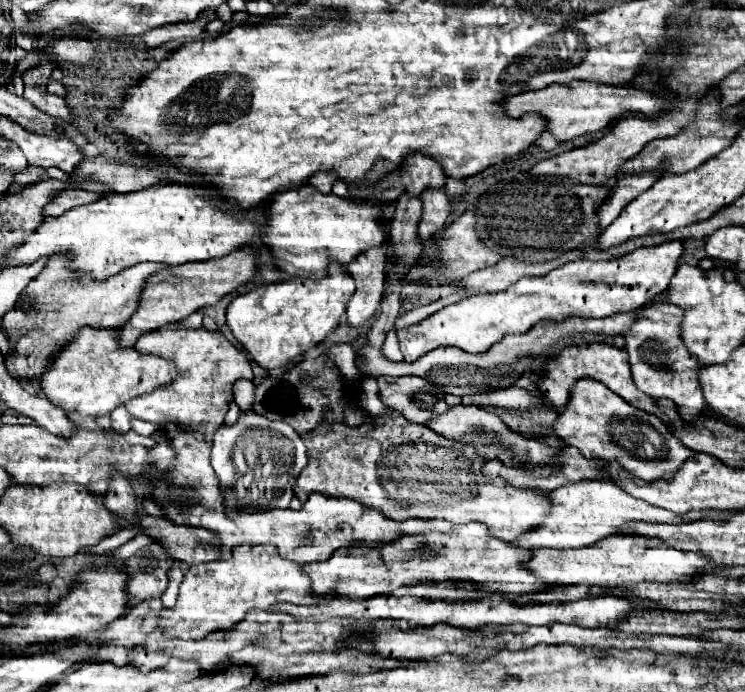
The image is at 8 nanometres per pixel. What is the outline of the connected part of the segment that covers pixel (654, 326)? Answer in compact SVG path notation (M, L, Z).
M655 302L639 310L639 318L631 324L625 336L625 350L631 352L631 374L635 386L653 398L671 398L685 422L691 422L705 410L705 398L699 388L699 362L683 346L679 324L683 310L667 302Z

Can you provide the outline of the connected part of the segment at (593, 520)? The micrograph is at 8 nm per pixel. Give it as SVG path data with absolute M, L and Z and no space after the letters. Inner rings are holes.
M583 480L571 486L561 486L559 490L553 490L547 494L551 498L551 514L545 522L535 526L531 534L523 534L523 538L515 538L515 546L521 548L583 548L591 546L591 542L599 542L611 534L617 534L623 524L629 522L673 522L673 514L651 506L643 500L635 500L627 492L623 492L619 486L615 486L611 480L595 482L595 480Z

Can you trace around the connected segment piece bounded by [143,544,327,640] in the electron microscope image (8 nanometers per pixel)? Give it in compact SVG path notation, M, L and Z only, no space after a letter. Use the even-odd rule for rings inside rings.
M237 546L233 550L233 556L229 560L213 560L203 562L197 566L191 566L189 572L185 574L185 580L179 586L179 596L175 606L171 608L161 608L157 612L149 612L143 620L143 632L149 634L155 628L171 628L173 632L169 636L183 638L183 640L199 640L207 636L213 630L227 630L233 624L241 622L249 610L267 610L267 606L279 604L279 602L291 602L291 604L319 604L327 598L315 596L309 588L309 578L301 570L303 566L291 560L285 560L279 556L275 546Z

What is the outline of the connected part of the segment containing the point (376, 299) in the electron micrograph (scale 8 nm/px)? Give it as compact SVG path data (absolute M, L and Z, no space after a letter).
M365 250L347 266L355 280L355 294L347 302L347 320L351 326L363 326L379 308L385 284L387 250Z

